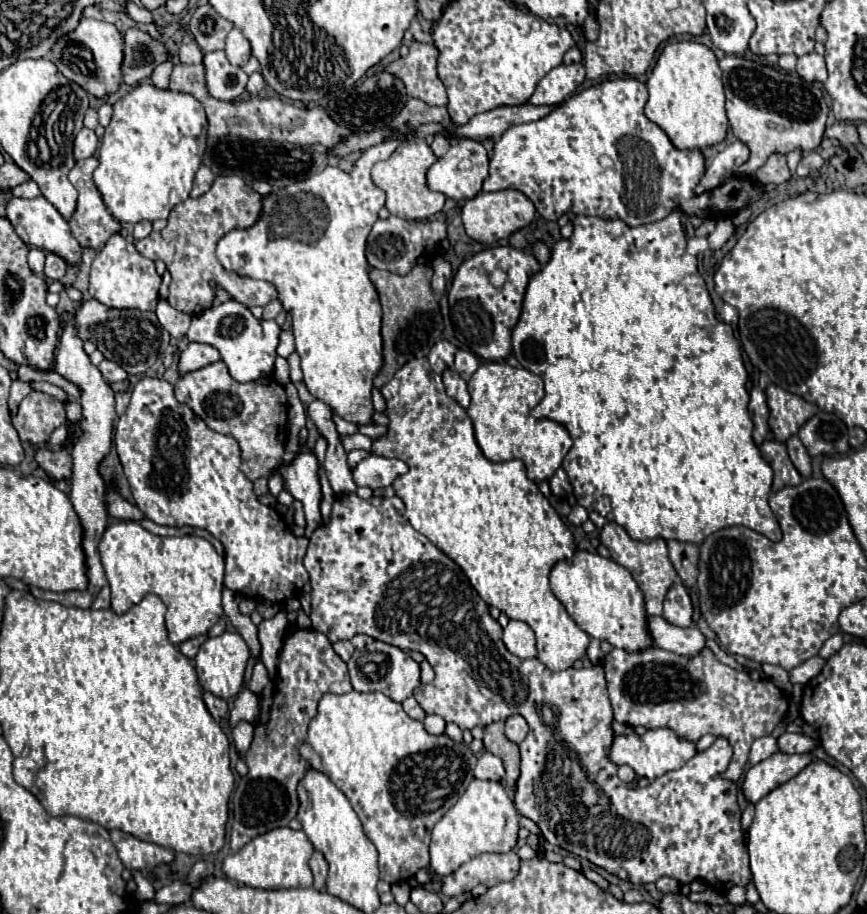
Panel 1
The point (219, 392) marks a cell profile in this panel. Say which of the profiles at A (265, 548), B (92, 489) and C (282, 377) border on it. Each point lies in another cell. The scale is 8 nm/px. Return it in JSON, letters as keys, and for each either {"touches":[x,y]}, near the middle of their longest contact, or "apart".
{"A":{"touches":[215,432]},"B":"apart","C":{"touches":[277,381]}}

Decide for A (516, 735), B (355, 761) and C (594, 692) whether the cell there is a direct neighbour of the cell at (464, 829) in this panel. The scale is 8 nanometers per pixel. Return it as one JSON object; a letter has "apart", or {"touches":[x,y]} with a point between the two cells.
{"A":"apart","B":{"touches":[439,820]},"C":{"touches":[515,806]}}

